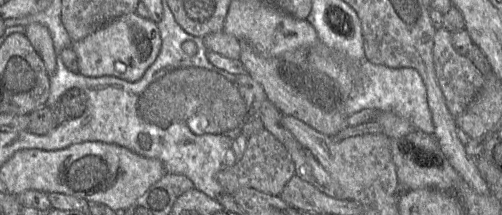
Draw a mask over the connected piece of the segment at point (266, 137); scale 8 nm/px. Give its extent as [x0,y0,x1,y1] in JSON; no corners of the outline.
[218,128,295,196]

